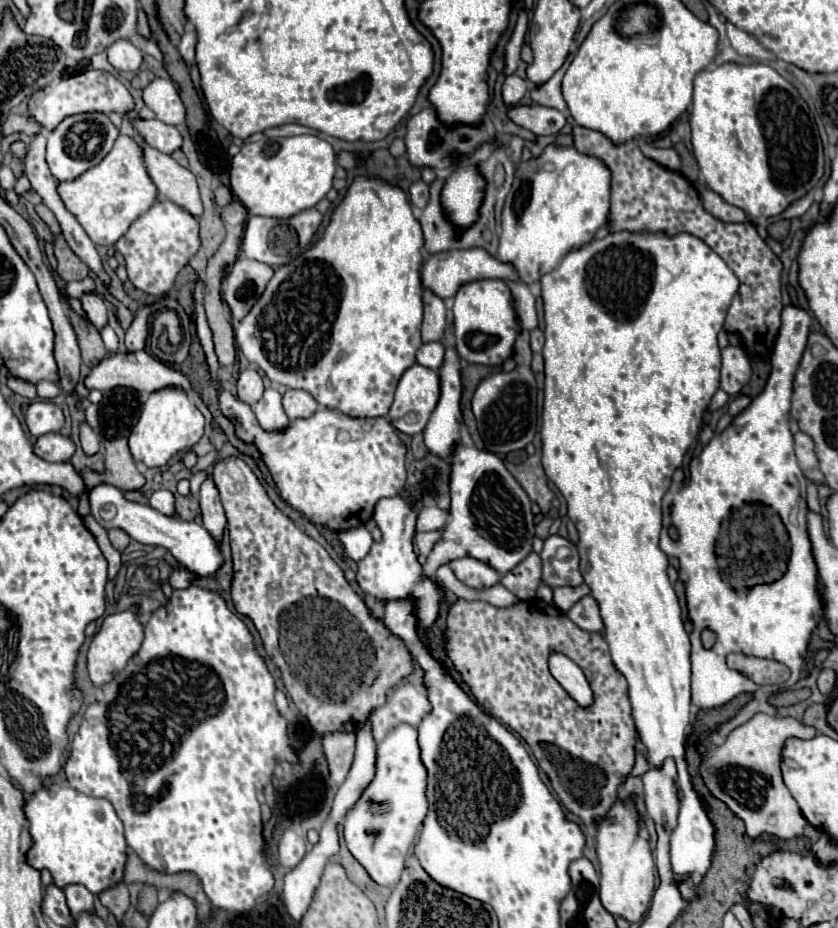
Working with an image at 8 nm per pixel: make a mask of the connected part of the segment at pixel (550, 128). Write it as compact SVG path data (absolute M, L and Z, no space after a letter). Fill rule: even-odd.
M517 106L509 110L509 118L521 128L531 130L537 136L559 134L565 126L565 114L545 106Z

